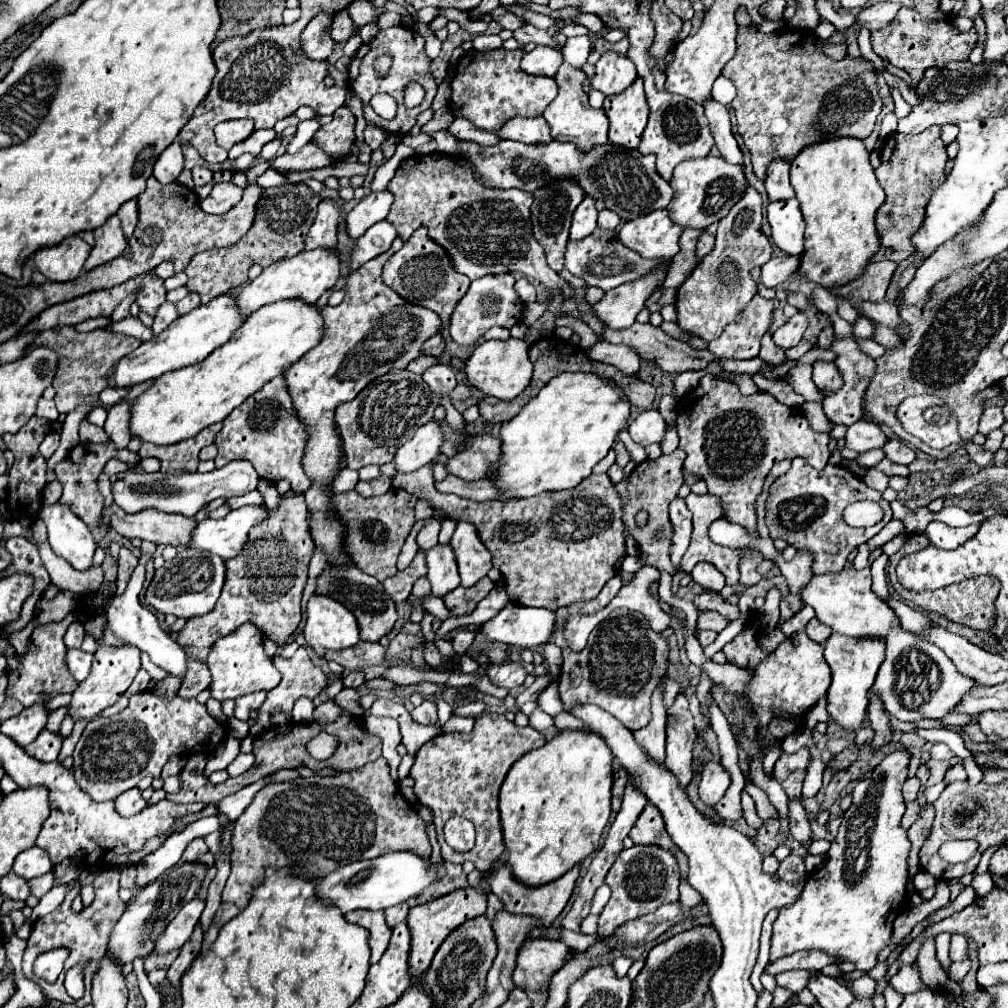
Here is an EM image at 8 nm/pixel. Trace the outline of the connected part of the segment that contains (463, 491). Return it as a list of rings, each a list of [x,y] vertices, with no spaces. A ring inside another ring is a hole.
[[[448,475],[444,481],[436,483],[436,489],[442,493],[454,493],[464,499],[472,501],[488,501],[498,497],[498,491],[492,487],[492,481],[478,479],[478,481],[464,481],[454,475]]]

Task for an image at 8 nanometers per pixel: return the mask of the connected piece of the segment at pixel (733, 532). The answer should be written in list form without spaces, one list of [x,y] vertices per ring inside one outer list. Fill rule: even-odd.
[[[726,519],[716,521],[710,527],[710,539],[714,543],[730,547],[730,549],[744,549],[744,547],[758,549],[758,551],[762,551],[764,559],[772,559],[772,557],[780,555],[780,551],[774,549],[774,543],[772,543],[770,537],[762,539],[758,533],[750,533],[742,525],[726,521]]]

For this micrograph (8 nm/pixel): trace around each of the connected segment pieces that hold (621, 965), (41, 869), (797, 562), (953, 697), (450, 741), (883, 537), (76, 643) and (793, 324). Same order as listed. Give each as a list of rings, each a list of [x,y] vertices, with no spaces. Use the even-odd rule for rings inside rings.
[[[616,955],[614,957],[614,961],[612,961],[612,967],[614,967],[614,971],[622,977],[622,975],[626,975],[626,971],[628,971],[628,967],[634,963],[634,959],[632,957],[626,957],[626,955]]]
[[[32,847],[32,849],[28,849],[28,851],[24,851],[22,855],[16,857],[12,871],[16,875],[24,877],[26,881],[30,881],[34,877],[40,877],[40,875],[52,871],[52,863],[50,863],[50,857],[44,849]]]
[[[798,549],[792,561],[786,561],[783,557],[778,556],[772,559],[780,567],[782,575],[786,577],[786,583],[790,587],[790,593],[798,597],[798,589],[802,589],[802,585],[806,585],[806,581],[810,581],[812,573],[812,561],[814,555],[810,551]]]
[[[902,627],[890,629],[886,635],[886,659],[876,675],[872,693],[882,701],[884,709],[900,721],[940,719],[952,711],[956,703],[974,687],[974,681],[966,681],[954,669],[948,655],[934,643],[922,641]]]
[[[484,713],[476,717],[474,729],[470,733],[440,733],[420,747],[410,777],[416,781],[414,793],[420,805],[432,809],[434,813],[434,825],[444,861],[458,865],[472,861],[480,873],[488,873],[494,867],[494,863],[504,853],[498,811],[500,785],[510,767],[518,761],[518,757],[522,757],[522,753],[526,755],[528,751],[538,749],[544,743],[544,735],[530,725],[516,727],[502,713]],[[454,815],[466,817],[476,827],[476,845],[468,853],[456,853],[444,841],[444,825]]]
[[[892,519],[874,539],[868,539],[868,549],[870,551],[874,551],[874,549],[878,549],[878,547],[882,547],[884,543],[888,543],[890,539],[894,539],[896,535],[900,535],[900,533],[906,533],[906,527],[904,527],[904,523],[900,521],[900,519]]]
[[[72,623],[66,631],[66,647],[80,647],[82,645],[82,639],[84,639],[84,627],[82,623]]]
[[[800,311],[796,313],[786,325],[782,325],[780,329],[774,331],[772,335],[772,341],[780,347],[780,349],[790,349],[790,347],[796,347],[802,339],[802,333],[806,329],[806,315]]]

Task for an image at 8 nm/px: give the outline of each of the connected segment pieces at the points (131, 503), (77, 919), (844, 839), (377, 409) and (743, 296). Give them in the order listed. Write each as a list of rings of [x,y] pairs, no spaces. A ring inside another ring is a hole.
[[[232,461],[222,469],[214,469],[210,473],[182,473],[178,477],[162,477],[162,473],[144,473],[144,471],[128,471],[122,479],[112,485],[112,497],[118,507],[126,513],[138,513],[142,509],[154,507],[168,513],[180,513],[192,517],[200,511],[204,503],[210,503],[218,497],[234,497],[246,495],[254,491],[258,485],[258,475],[248,461]]]
[[[100,873],[96,877],[96,899],[94,903],[88,907],[88,909],[82,909],[80,913],[74,913],[70,909],[70,903],[80,895],[80,883],[78,881],[70,881],[68,883],[68,891],[66,891],[66,897],[62,901],[62,905],[52,911],[50,915],[38,919],[32,927],[32,935],[28,939],[28,947],[24,951],[24,959],[22,959],[22,971],[28,979],[32,981],[38,981],[46,993],[46,997],[50,999],[56,999],[56,1001],[62,1001],[62,1003],[76,1003],[78,1007],[84,1007],[84,1005],[90,1005],[92,1003],[92,997],[90,997],[90,985],[92,985],[92,977],[96,973],[96,967],[86,967],[84,975],[86,975],[86,993],[82,999],[74,1001],[66,989],[64,989],[64,979],[67,970],[76,965],[78,961],[88,961],[88,959],[98,959],[98,969],[100,969],[100,959],[104,957],[104,947],[106,947],[106,937],[110,935],[110,929],[114,927],[114,921],[118,921],[118,917],[124,913],[126,909],[126,903],[118,897],[118,879],[120,879],[120,873]],[[58,947],[66,947],[70,951],[65,968],[58,977],[56,983],[46,983],[46,981],[40,981],[36,979],[36,975],[32,973],[32,963],[34,959],[40,955],[40,953],[46,953],[46,951],[52,951],[52,949],[58,949]]]
[[[896,749],[866,779],[856,783],[854,805],[842,817],[826,865],[810,873],[800,901],[790,905],[790,909],[782,909],[774,921],[770,961],[802,949],[822,949],[856,963],[862,973],[876,965],[878,953],[888,945],[896,915],[902,907],[908,907],[904,887],[912,843],[900,827],[900,819],[906,811],[902,783],[906,781],[910,759],[912,753],[908,749]]]
[[[390,371],[382,377],[376,377],[370,385],[366,385],[358,397],[350,403],[342,403],[336,409],[336,425],[340,427],[340,437],[344,441],[344,451],[346,451],[346,461],[350,469],[362,469],[366,465],[384,465],[394,459],[394,453],[400,445],[410,441],[414,431],[428,423],[434,417],[434,409],[440,405],[440,395],[432,393],[430,387],[410,371]]]
[[[746,185],[740,201],[724,219],[718,221],[714,249],[700,259],[692,275],[678,287],[676,325],[706,343],[718,337],[756,295],[756,281],[750,277],[750,269],[762,267],[770,257],[772,245],[762,233],[762,197],[754,187]]]

